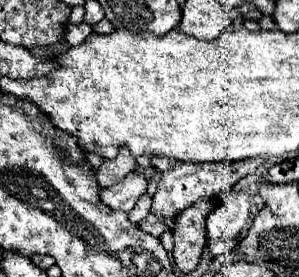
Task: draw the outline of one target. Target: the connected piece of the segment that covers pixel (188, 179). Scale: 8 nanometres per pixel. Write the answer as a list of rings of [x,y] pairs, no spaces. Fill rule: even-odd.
[[[247,158],[239,162],[203,162],[203,164],[191,164],[191,162],[175,162],[173,170],[163,172],[163,178],[159,182],[159,188],[153,196],[153,208],[151,214],[161,216],[167,224],[167,230],[173,228],[173,218],[187,208],[189,204],[195,204],[195,200],[213,196],[213,198],[223,198],[231,192],[231,188],[247,174],[255,172],[259,164],[263,164],[265,158]]]

